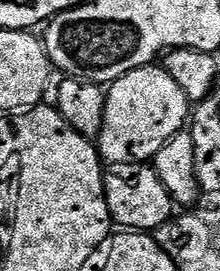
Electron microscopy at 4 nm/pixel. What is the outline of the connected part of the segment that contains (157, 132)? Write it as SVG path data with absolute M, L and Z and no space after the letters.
M162 65L133 69L110 84L106 93L103 127L97 136L99 157L104 164L147 163L154 160L157 152L184 130L188 122L187 94L181 85L177 85L177 81L173 81L173 77L169 77L167 68Z

